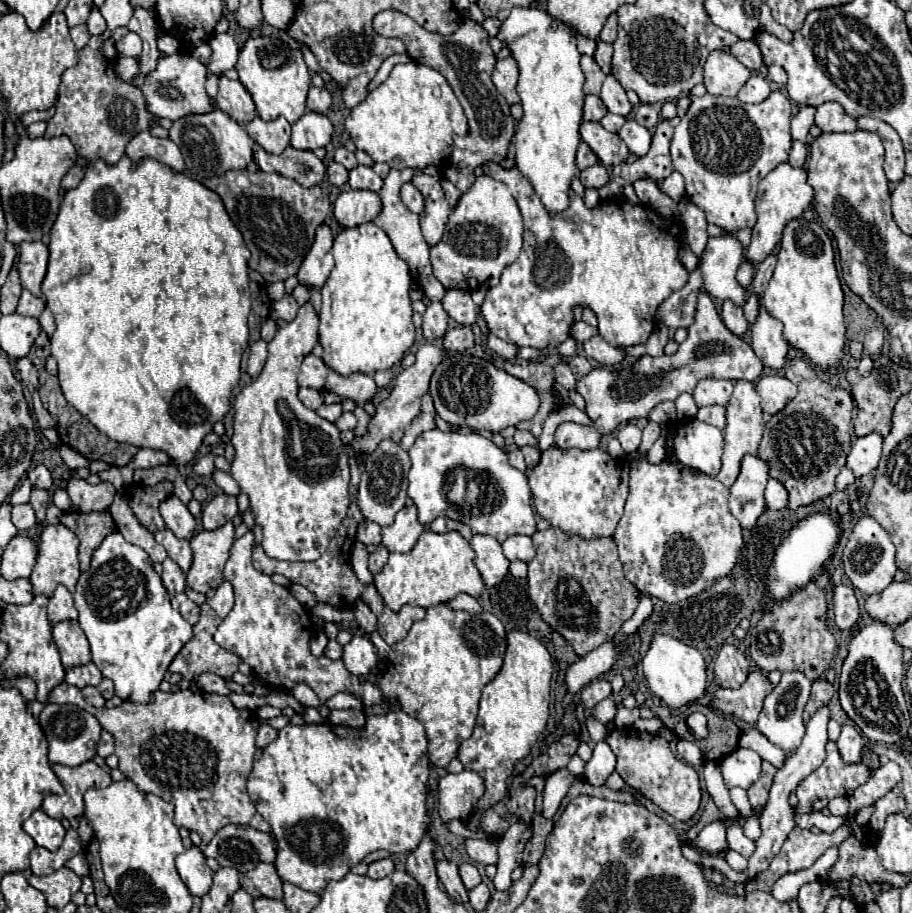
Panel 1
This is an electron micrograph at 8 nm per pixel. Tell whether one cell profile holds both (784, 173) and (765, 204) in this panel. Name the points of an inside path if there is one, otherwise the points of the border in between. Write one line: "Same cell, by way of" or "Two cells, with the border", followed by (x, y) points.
Same cell, by way of (776, 192)

